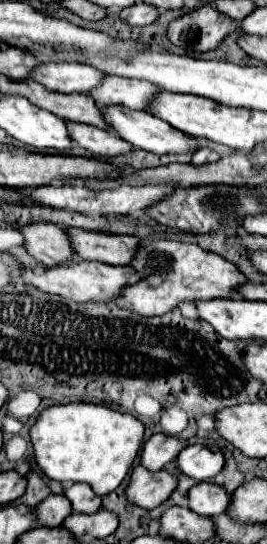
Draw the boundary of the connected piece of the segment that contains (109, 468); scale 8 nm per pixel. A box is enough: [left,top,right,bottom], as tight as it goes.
[30,404,144,496]

